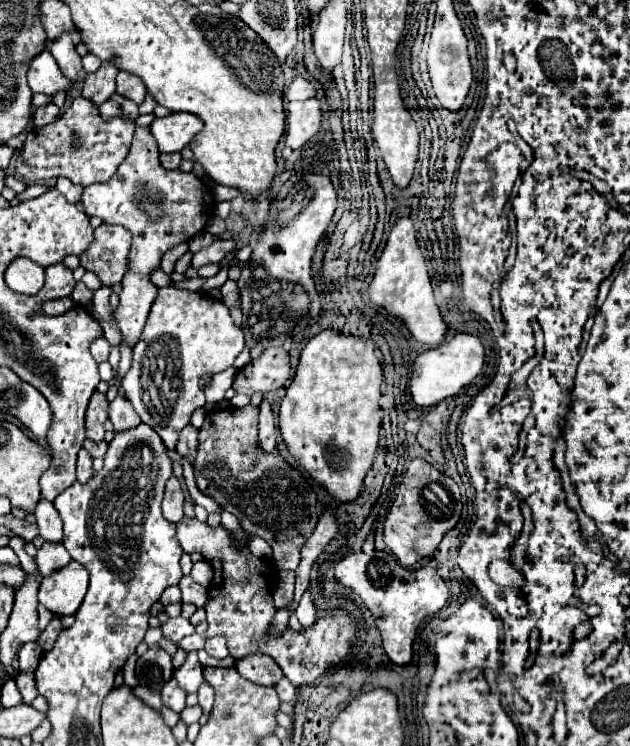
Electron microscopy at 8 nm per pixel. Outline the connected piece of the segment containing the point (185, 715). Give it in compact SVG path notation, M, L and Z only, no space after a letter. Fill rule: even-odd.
M198 705L186 707L186 709L180 713L180 717L186 721L186 725L192 725L192 723L196 723L196 721L202 717L202 707L198 707Z

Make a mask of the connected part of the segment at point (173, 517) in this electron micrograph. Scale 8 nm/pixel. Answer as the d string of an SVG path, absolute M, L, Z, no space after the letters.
M172 475L168 481L166 481L166 493L164 493L164 501L162 501L162 511L164 511L164 517L172 523L178 523L178 519L184 517L184 493L182 493L182 487L180 487L180 481L176 475Z

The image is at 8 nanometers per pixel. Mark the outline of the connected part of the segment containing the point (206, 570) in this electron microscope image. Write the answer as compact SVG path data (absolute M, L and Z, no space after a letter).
M196 561L190 575L196 583L200 583L202 587L208 587L210 581L212 581L212 567L206 561Z

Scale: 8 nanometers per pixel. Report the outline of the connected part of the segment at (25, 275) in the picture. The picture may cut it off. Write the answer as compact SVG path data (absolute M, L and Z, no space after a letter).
M16 259L6 269L6 283L16 293L36 295L44 285L44 269L30 259Z

